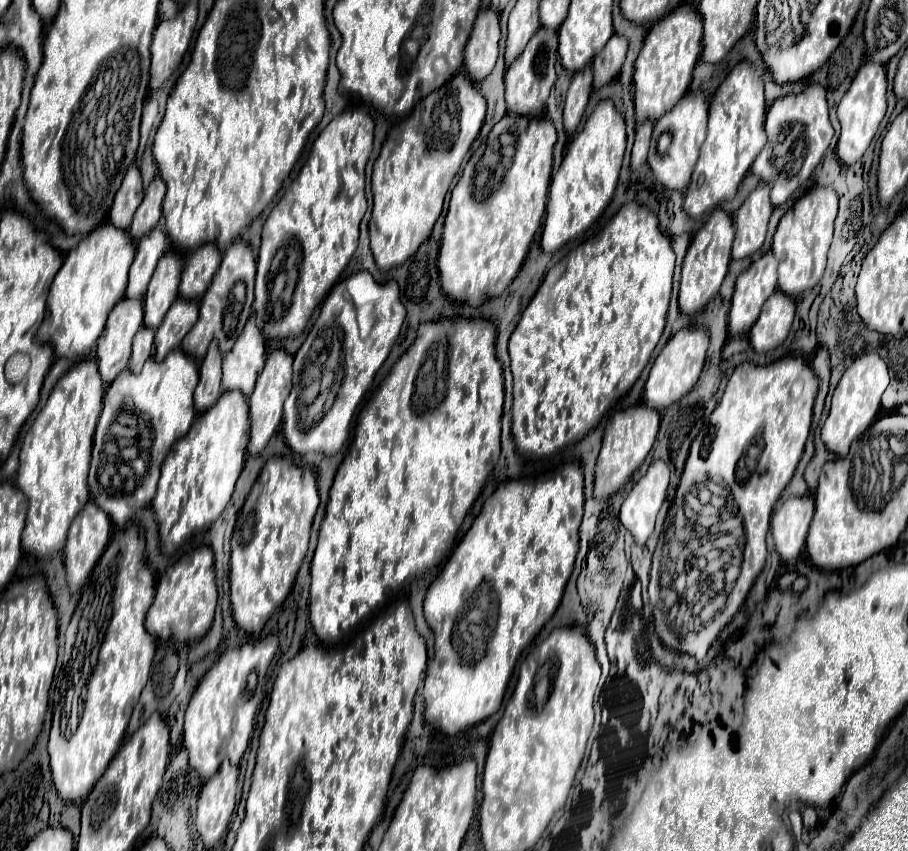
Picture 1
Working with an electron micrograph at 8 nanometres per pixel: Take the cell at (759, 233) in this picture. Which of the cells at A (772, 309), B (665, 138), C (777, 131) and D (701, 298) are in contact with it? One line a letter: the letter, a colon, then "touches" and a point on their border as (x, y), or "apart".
A: apart
B: apart
C: touches (769, 193)
D: touches (733, 237)

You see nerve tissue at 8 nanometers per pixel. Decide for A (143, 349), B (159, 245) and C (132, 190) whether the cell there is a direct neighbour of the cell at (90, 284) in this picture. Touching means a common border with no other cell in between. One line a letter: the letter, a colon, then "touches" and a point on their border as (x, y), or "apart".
A: apart
B: touches (129, 269)
C: touches (117, 227)

